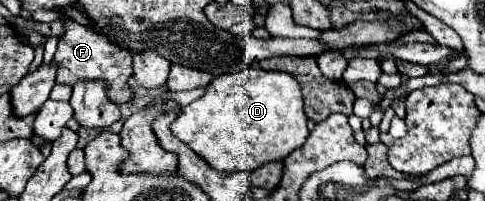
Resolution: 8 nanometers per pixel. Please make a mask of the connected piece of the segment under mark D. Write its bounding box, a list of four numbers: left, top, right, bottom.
[170,66,310,172]

